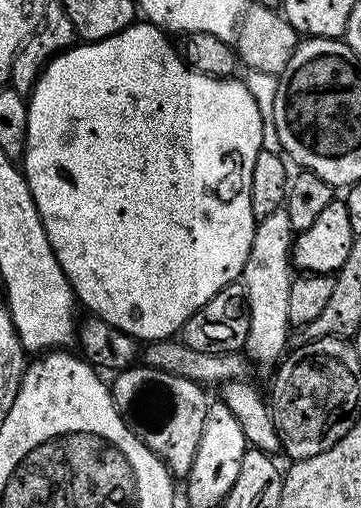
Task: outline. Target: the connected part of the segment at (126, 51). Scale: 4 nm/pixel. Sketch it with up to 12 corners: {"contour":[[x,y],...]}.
{"contour":[[156,25],[53,56],[20,161],[139,342],[241,277],[262,115]]}

